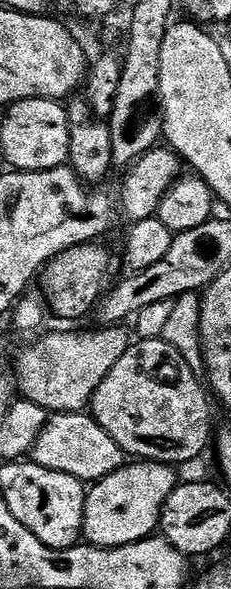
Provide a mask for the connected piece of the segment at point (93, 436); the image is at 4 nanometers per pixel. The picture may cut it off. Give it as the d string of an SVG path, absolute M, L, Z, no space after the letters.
M88 412L52 414L48 423L42 428L38 440L32 445L30 458L42 468L50 468L54 472L66 472L66 476L74 476L85 484L101 482L103 478L110 476L110 472L121 470L126 464L124 449Z

